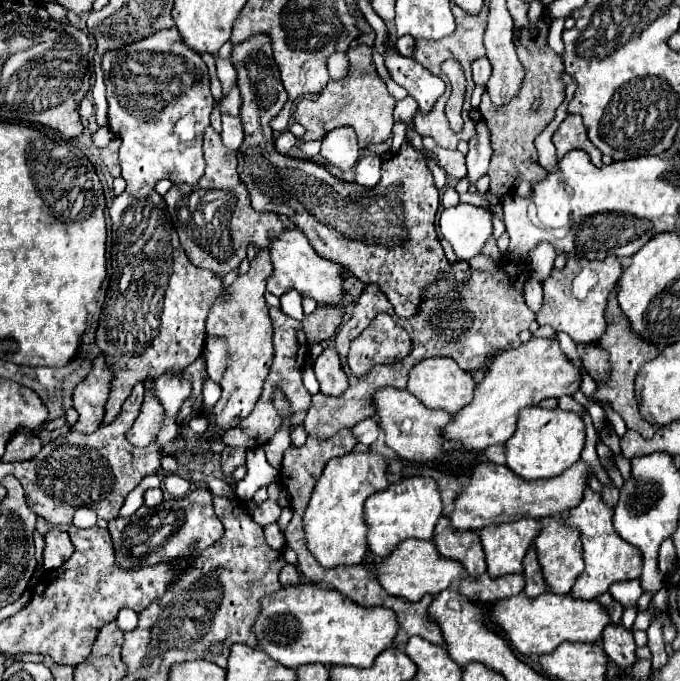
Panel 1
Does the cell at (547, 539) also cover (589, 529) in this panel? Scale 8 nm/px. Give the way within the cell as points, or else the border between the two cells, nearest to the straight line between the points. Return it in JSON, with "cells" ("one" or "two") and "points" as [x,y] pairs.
{"cells":"two","points":[[565,518],[565,521],[571,527],[577,528],[580,531],[585,562],[584,571],[578,576],[570,593]]}

